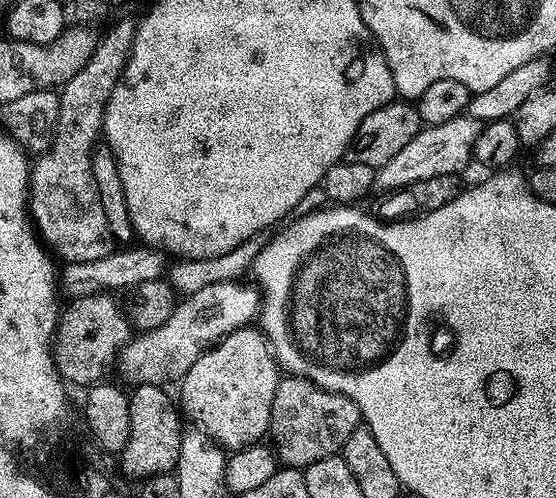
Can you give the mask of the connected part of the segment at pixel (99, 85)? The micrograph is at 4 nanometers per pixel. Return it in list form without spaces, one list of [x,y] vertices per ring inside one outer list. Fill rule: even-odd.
[[[120,19],[112,28],[109,29],[105,35],[101,34],[99,36],[96,48],[94,53],[90,57],[90,61],[86,61],[86,65],[82,65],[82,69],[78,69],[78,73],[74,73],[74,77],[70,77],[70,81],[64,84],[62,90],[59,92],[60,97],[60,117],[58,119],[58,125],[56,126],[56,137],[52,142],[52,148],[49,151],[43,152],[39,156],[40,159],[31,164],[30,167],[30,214],[33,219],[34,225],[38,230],[40,237],[43,239],[43,242],[47,244],[49,248],[61,260],[65,259],[65,264],[71,265],[74,263],[84,263],[92,262],[99,258],[106,257],[107,254],[110,254],[114,250],[114,240],[112,234],[110,233],[110,225],[106,221],[106,212],[102,210],[102,197],[98,197],[98,185],[94,179],[94,169],[92,168],[92,157],[93,154],[101,142],[102,132],[104,130],[104,114],[108,110],[108,102],[110,101],[114,89],[116,88],[117,83],[121,82],[124,78],[124,66],[128,64],[129,57],[132,56],[132,46],[136,40],[136,28],[138,26],[137,20],[132,19]]]

